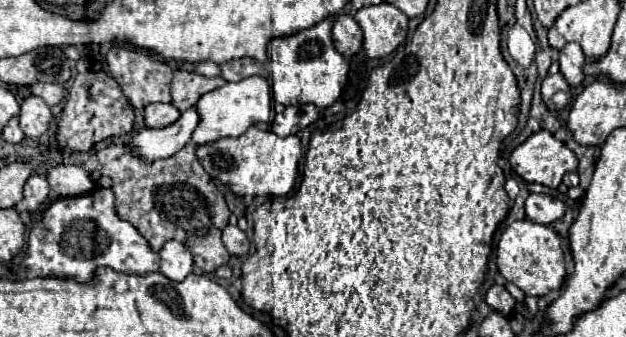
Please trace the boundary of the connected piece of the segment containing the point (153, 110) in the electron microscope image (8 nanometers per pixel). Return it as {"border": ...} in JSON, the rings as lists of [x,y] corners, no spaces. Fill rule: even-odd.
{"border":[[[148,104],[144,122],[148,128],[166,128],[180,118],[180,110],[174,104]]]}

